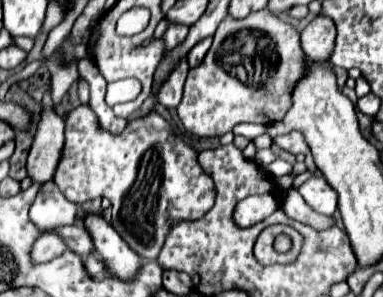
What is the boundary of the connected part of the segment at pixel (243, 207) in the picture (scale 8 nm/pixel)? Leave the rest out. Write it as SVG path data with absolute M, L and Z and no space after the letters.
M277 192L273 194L259 194L259 196L247 196L245 200L241 200L235 208L235 222L237 226L241 228L247 228L247 226L253 226L261 220L265 220L267 216L271 216L277 208Z

